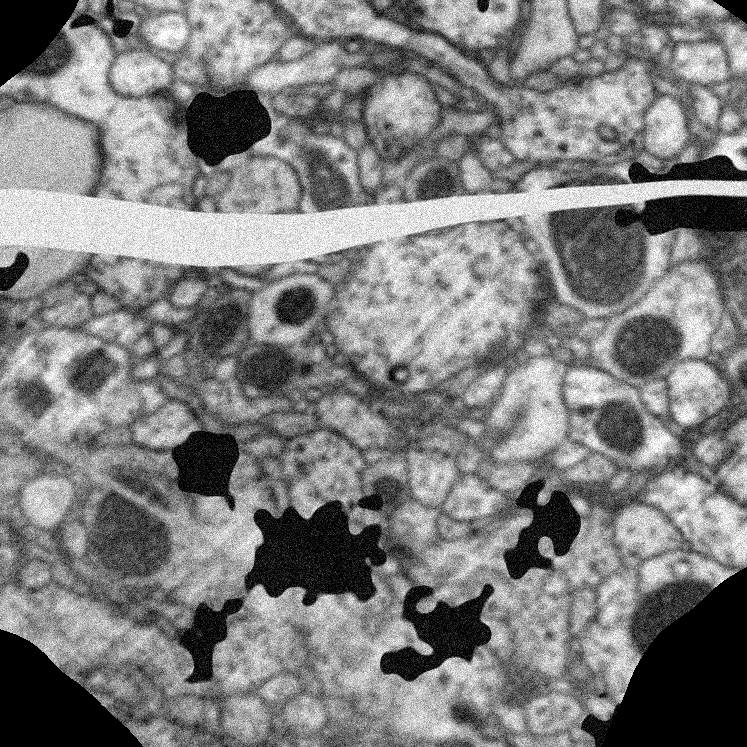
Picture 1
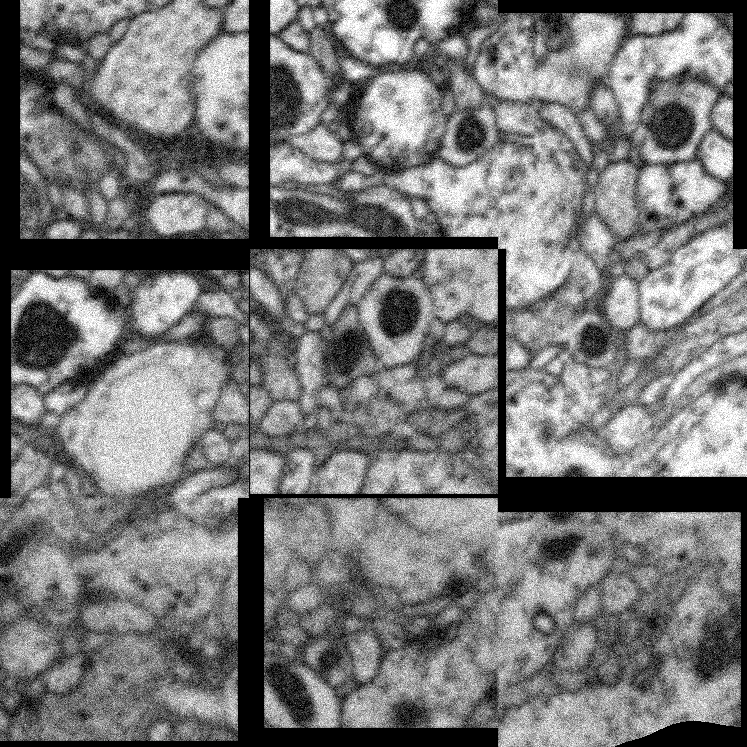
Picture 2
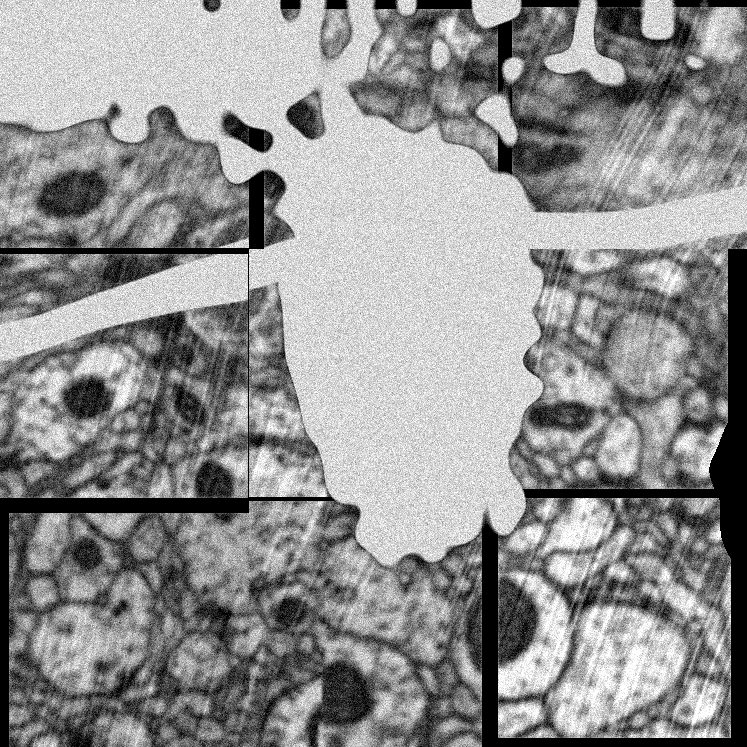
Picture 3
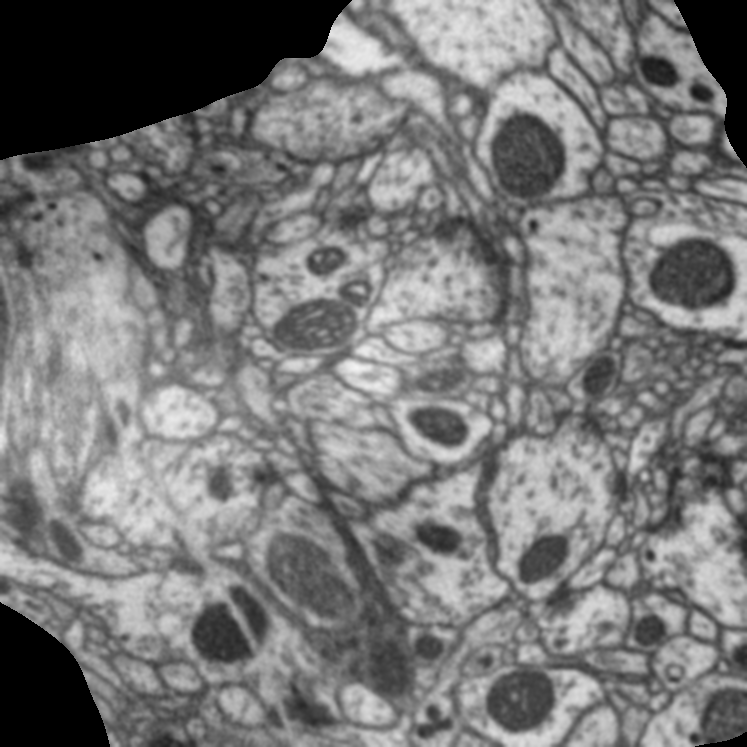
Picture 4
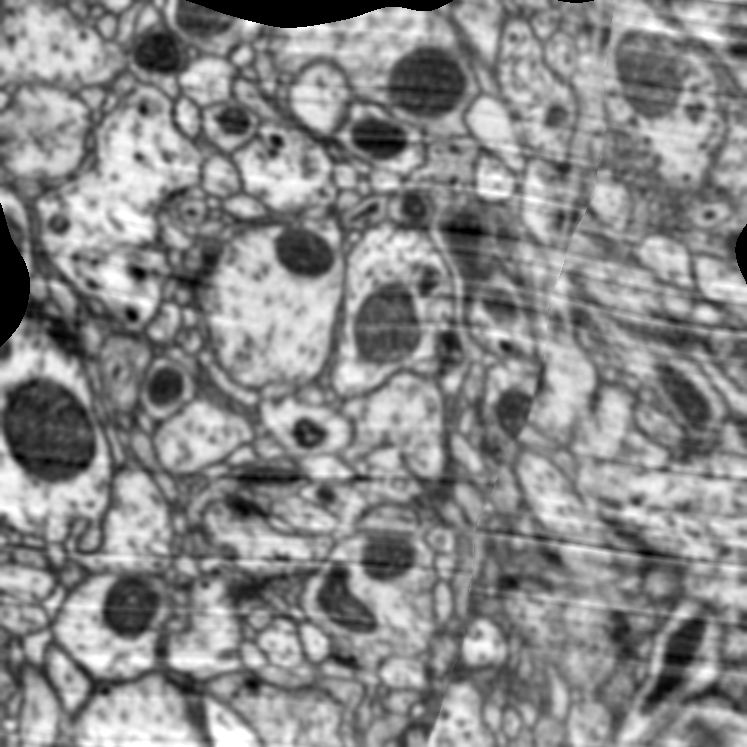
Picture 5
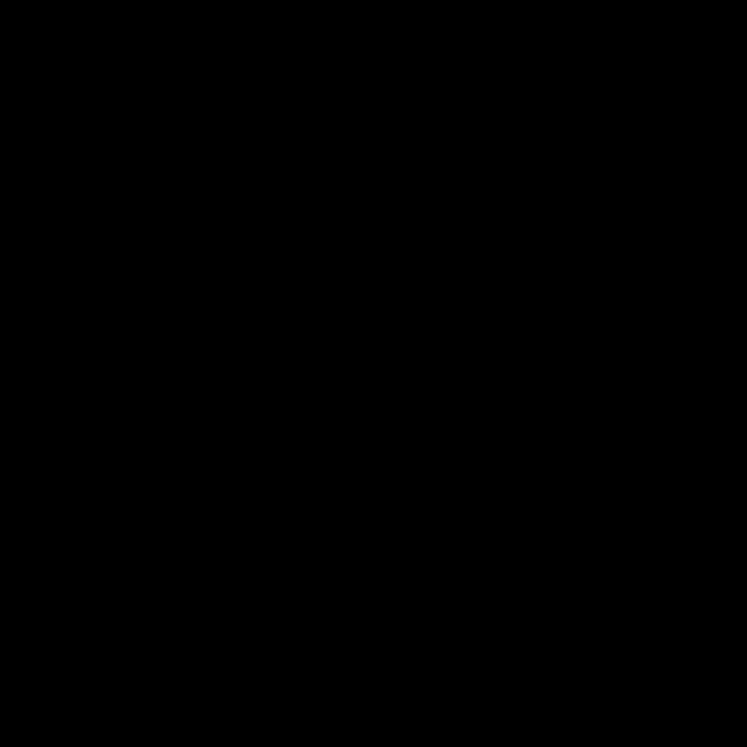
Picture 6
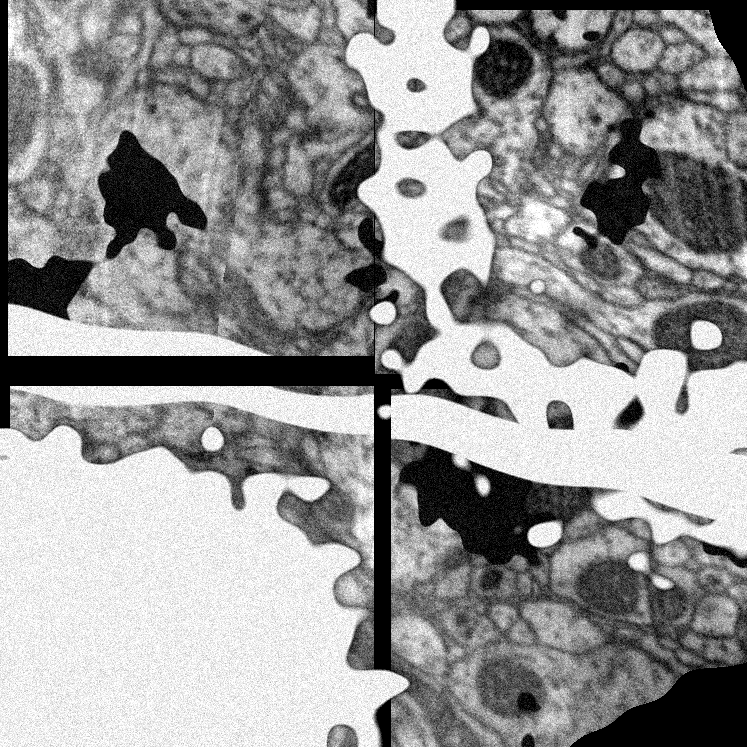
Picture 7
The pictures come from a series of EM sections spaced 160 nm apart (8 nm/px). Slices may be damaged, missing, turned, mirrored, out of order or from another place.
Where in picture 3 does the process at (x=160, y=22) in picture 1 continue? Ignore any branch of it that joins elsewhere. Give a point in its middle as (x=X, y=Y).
(x=586, y=521)

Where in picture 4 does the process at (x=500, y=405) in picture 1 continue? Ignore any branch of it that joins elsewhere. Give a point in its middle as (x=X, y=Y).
(x=624, y=572)

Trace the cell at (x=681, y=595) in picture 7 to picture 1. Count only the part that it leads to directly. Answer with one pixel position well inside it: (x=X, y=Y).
(x=608, y=250)

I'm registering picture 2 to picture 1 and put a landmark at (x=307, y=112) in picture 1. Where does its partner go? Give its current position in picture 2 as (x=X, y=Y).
(x=328, y=182)

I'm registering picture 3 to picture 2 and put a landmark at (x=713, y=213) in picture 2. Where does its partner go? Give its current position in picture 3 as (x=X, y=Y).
(x=50, y=473)

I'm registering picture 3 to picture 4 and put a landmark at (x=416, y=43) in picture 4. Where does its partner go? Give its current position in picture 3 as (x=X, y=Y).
(x=661, y=601)

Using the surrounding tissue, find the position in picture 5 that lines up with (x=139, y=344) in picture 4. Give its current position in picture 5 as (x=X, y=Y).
(x=557, y=559)

